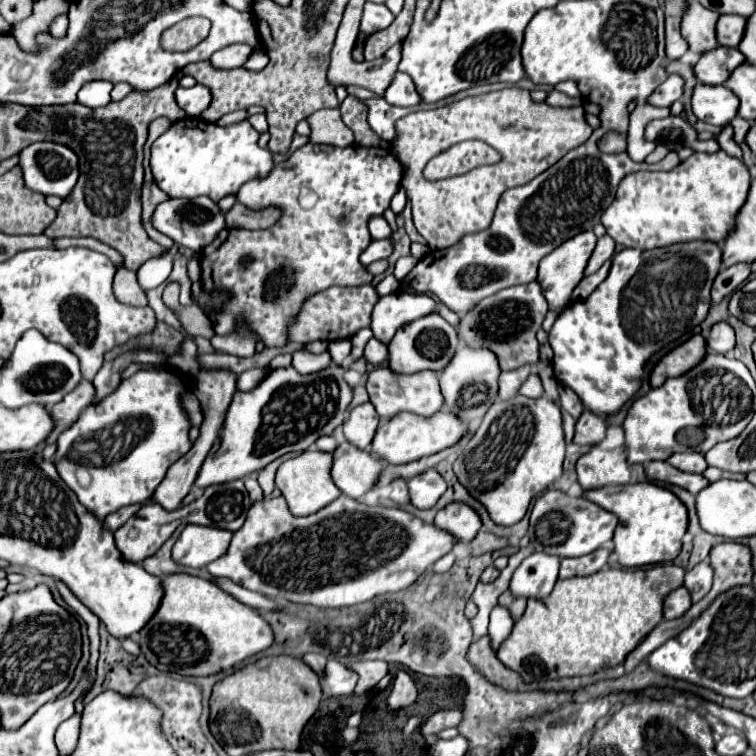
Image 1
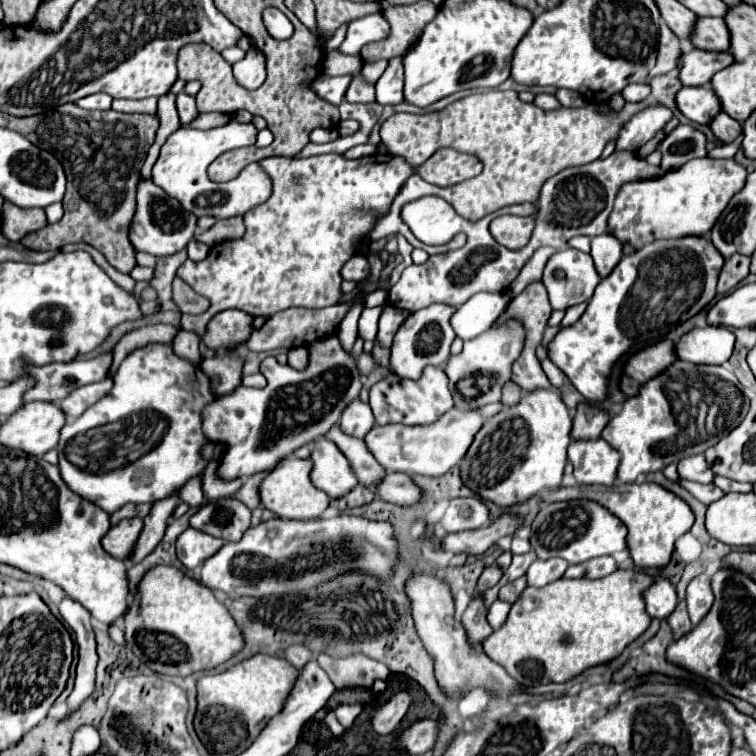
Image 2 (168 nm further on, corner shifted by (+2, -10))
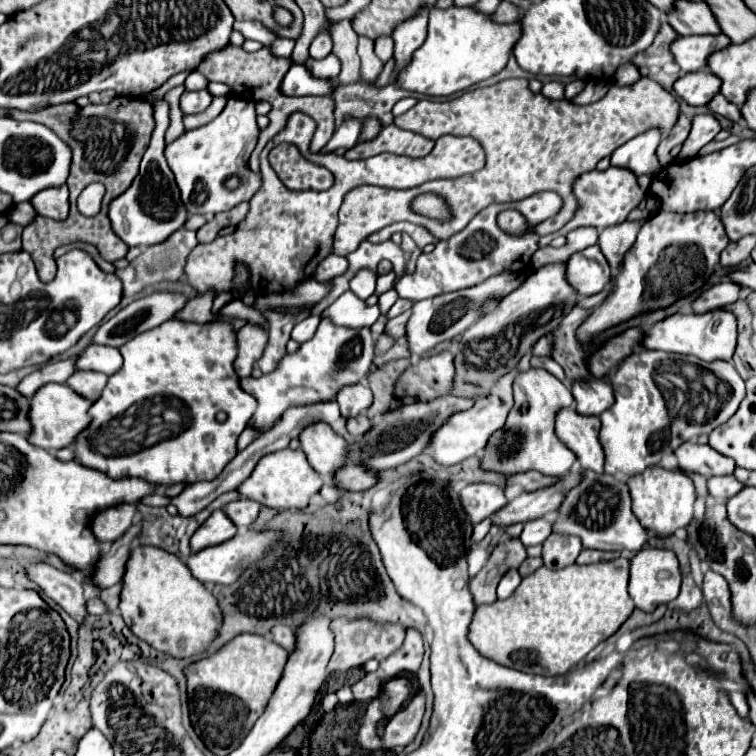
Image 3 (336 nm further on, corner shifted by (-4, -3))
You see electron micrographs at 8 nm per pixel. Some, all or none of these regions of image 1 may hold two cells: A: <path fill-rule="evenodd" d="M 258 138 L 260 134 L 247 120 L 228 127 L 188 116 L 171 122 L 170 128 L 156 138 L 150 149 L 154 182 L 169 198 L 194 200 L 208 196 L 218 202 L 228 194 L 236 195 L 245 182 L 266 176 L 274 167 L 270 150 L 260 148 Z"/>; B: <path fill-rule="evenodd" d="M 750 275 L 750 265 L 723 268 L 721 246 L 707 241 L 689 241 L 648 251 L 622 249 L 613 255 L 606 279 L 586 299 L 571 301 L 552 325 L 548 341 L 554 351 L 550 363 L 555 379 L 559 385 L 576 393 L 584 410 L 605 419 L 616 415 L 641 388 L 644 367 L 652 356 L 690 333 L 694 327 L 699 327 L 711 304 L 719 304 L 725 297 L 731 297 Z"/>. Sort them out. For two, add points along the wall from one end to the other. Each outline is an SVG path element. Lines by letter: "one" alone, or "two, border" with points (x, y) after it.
A: one
B: two, border (722, 267), (717, 272), (711, 286), (711, 303)

